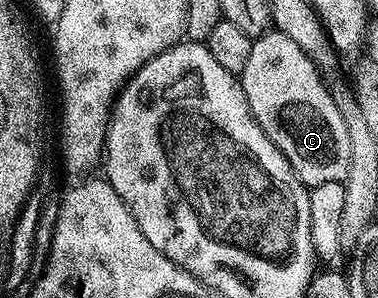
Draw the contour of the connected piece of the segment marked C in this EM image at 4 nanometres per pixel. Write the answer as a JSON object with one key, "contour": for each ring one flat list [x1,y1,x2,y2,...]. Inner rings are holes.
{"contour":[[274,31,254,38,241,80,247,105,261,131,265,131,267,138,289,159,304,185,342,183,346,179,349,134,345,132,341,111,337,111,315,64,293,39]]}

